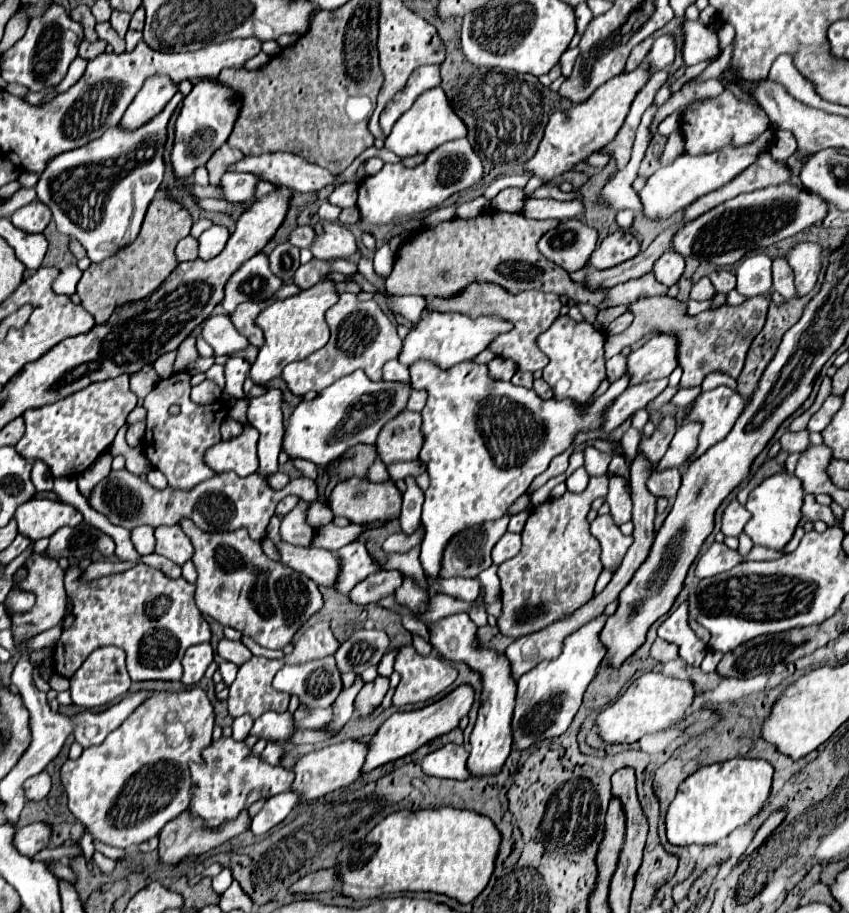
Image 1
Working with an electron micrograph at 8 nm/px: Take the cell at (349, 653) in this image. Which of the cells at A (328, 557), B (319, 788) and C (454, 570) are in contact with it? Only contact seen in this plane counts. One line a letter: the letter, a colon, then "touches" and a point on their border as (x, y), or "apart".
A: apart
B: apart
C: apart

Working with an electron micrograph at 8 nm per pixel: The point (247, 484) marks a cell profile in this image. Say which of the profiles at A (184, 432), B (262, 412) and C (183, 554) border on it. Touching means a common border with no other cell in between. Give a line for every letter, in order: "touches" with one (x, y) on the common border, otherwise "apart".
A: touches (192, 487)
B: touches (261, 476)
C: touches (166, 524)

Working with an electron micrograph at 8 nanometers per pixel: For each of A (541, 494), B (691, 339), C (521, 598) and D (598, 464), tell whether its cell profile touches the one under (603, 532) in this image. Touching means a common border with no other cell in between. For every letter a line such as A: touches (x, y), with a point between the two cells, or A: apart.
A: apart
B: apart
C: touches (599, 545)
D: apart

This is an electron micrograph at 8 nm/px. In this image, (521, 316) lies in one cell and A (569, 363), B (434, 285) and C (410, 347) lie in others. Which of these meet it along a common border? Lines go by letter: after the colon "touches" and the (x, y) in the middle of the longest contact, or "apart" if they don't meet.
A: touches (538, 346)
B: touches (499, 285)
C: touches (476, 317)

